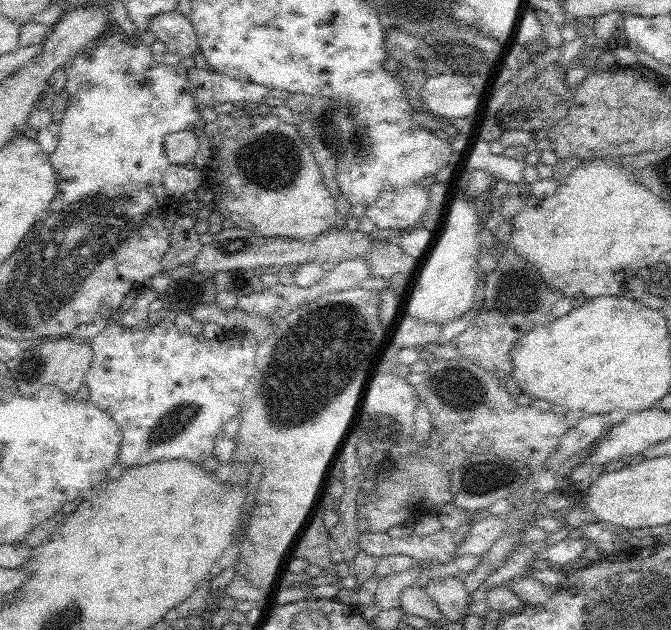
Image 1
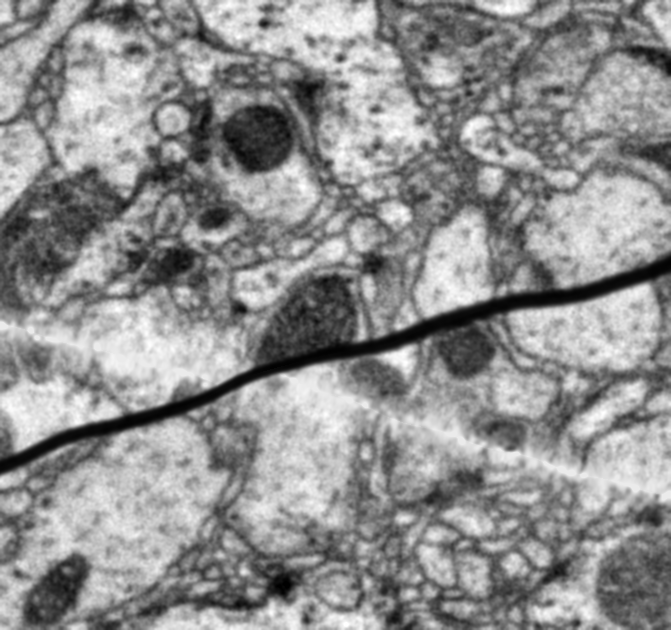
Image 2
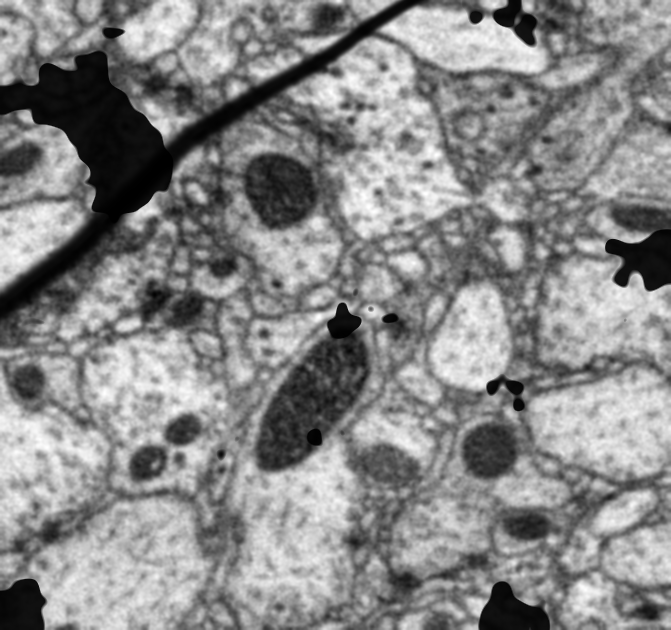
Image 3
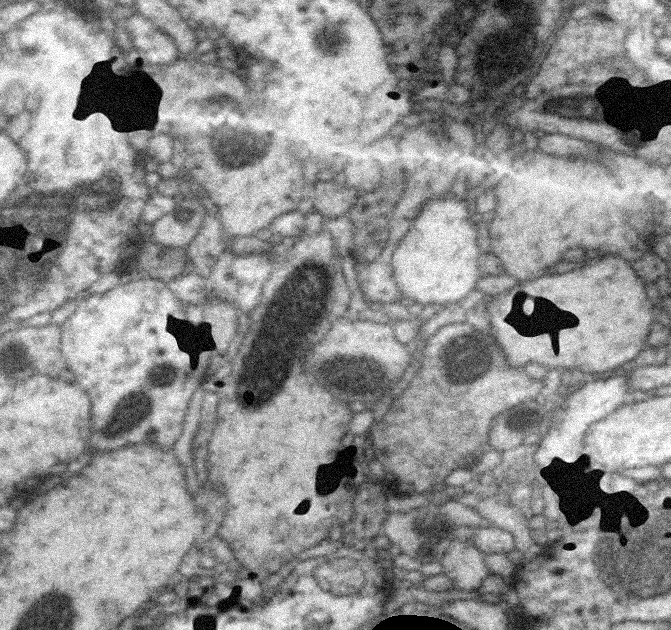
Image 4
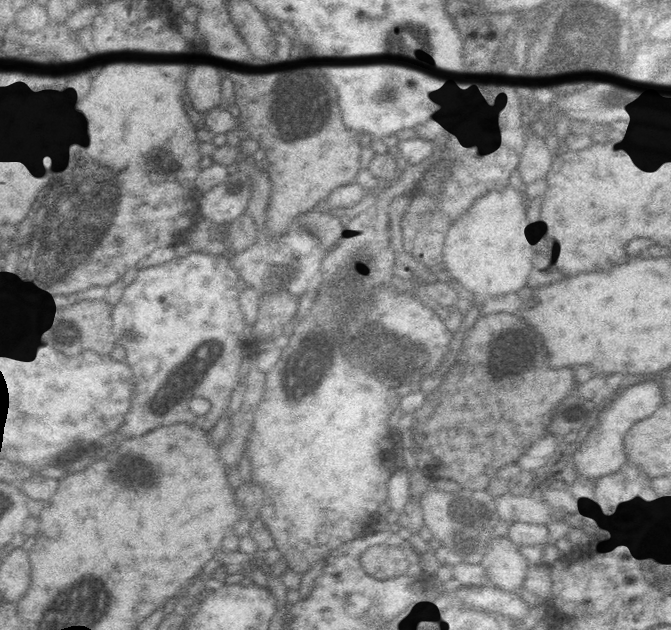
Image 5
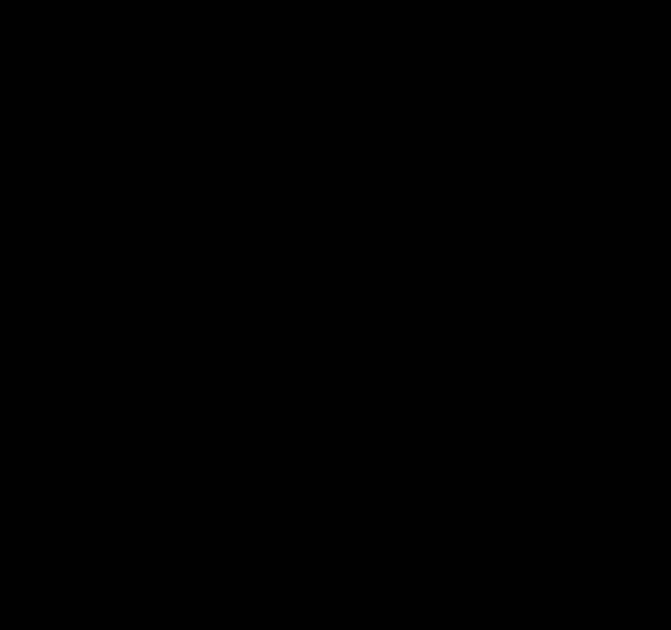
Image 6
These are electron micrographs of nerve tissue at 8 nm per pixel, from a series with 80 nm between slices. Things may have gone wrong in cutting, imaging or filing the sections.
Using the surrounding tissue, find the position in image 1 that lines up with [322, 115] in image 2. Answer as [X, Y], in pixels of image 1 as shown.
[334, 145]

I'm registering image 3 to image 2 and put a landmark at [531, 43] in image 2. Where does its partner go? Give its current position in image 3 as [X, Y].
[559, 105]

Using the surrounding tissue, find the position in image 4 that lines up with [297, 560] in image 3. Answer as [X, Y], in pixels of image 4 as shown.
[292, 485]

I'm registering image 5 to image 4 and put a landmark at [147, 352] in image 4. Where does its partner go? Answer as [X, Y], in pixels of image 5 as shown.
[197, 325]

